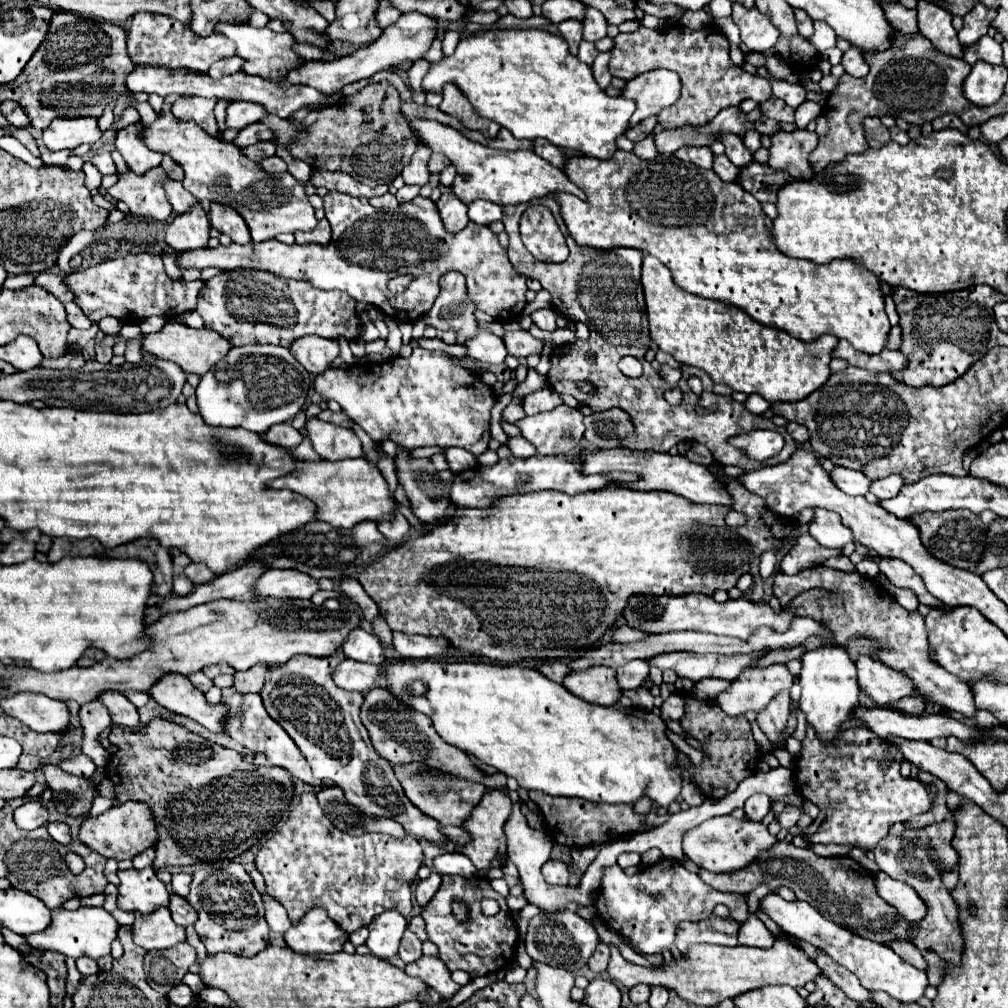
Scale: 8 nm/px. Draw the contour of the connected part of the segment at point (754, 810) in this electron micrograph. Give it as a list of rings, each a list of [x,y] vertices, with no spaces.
[[[754,794],[744,804],[744,812],[752,820],[762,820],[768,814],[768,810],[770,810],[770,798],[766,794]]]

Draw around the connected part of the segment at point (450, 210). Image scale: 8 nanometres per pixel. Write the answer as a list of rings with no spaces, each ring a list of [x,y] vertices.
[[[446,192],[438,198],[436,202],[438,212],[442,216],[444,228],[448,232],[458,232],[462,230],[470,220],[468,220],[468,206],[454,194],[454,192]]]

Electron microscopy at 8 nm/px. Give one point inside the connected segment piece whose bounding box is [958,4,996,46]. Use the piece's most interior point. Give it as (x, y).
(976, 23)

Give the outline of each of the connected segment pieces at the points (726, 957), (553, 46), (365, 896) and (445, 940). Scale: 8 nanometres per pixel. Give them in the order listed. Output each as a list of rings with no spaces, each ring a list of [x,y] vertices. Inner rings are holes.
[[[778,938],[772,948],[750,948],[750,946],[714,946],[714,944],[696,944],[688,950],[688,954],[680,962],[662,964],[660,968],[644,968],[632,964],[620,956],[616,947],[610,948],[611,958],[608,964],[608,974],[622,982],[624,986],[632,988],[636,984],[648,986],[664,986],[678,992],[680,998],[698,1004],[698,1006],[716,1006],[726,998],[734,998],[742,992],[762,988],[768,984],[788,984],[792,988],[800,988],[806,982],[820,976],[818,964],[806,956],[798,946],[792,942]]]
[[[492,28],[460,40],[452,56],[430,66],[422,88],[442,92],[446,82],[456,84],[480,116],[508,128],[514,138],[544,138],[598,160],[614,156],[616,140],[626,132],[636,108],[628,98],[608,96],[596,84],[592,68],[570,54],[562,36],[536,28]]]
[[[312,792],[304,794],[282,817],[260,838],[255,867],[266,880],[266,892],[286,908],[292,924],[298,924],[304,912],[312,908],[326,910],[348,934],[368,926],[372,918],[384,910],[398,910],[402,916],[410,916],[410,884],[416,880],[416,872],[424,858],[422,846],[414,836],[350,836],[324,816],[316,794]]]
[[[444,876],[444,882],[436,896],[422,908],[422,918],[426,922],[428,938],[438,946],[440,960],[448,966],[448,970],[464,970],[472,976],[486,976],[490,972],[506,968],[510,958],[502,956],[506,946],[516,946],[518,928],[514,918],[506,906],[506,900],[492,890],[486,878],[462,878],[462,876]],[[482,898],[494,898],[500,904],[500,912],[496,916],[484,916],[480,910]],[[452,902],[464,902],[470,908],[470,916],[466,922],[458,922],[452,912]]]

